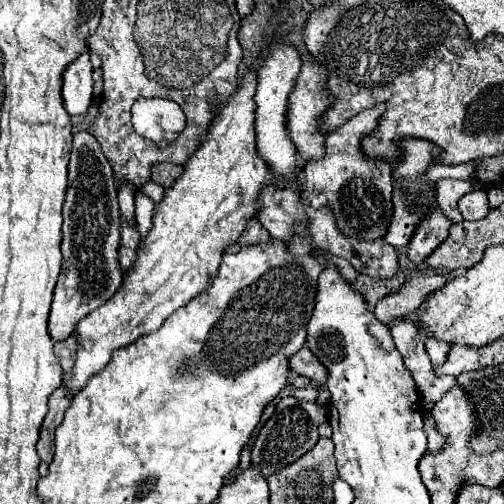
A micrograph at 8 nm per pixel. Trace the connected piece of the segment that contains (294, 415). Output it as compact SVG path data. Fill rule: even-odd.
M286 396L276 404L274 414L270 420L262 426L256 444L252 448L252 464L262 468L262 476L276 474L278 470L286 468L288 464L296 462L300 456L304 456L308 450L314 448L318 440L318 426L328 420L328 412L324 406L316 402L304 402L294 396Z

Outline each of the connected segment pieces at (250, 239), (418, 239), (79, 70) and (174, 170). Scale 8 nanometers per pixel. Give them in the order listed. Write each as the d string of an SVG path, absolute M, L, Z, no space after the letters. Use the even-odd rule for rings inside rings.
M252 218L252 220L248 222L246 230L242 232L240 240L238 240L236 244L232 244L228 250L230 250L230 252L234 252L234 250L240 250L240 246L242 246L242 244L258 244L258 242L266 242L266 240L270 240L268 230L264 230L264 232L262 232L262 224L260 224L256 218Z
M434 208L430 216L426 216L420 222L420 228L414 232L408 244L408 258L414 264L424 264L424 260L448 238L450 224L452 222L446 216L442 216L438 208Z
M87 50L64 71L62 98L70 116L86 114L88 106L92 103L94 88L92 72L93 67Z
M164 162L164 164L152 166L152 182L160 184L160 186L164 186L164 188L168 188L170 184L174 184L174 180L176 180L180 174L182 174L182 168L176 166L176 164Z

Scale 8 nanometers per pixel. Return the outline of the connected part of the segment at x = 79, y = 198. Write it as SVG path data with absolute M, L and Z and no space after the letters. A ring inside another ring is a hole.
M86 130L74 134L74 148L68 164L68 190L64 202L62 234L64 262L54 288L54 300L48 318L48 334L56 342L66 340L74 332L78 320L104 304L104 300L110 300L122 280L122 268L118 262L120 210L114 176L100 144Z

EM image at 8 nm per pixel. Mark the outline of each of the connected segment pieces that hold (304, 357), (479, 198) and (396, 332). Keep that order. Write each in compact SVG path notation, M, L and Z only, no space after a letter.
M304 346L296 356L292 356L290 368L294 374L302 374L318 384L326 384L326 380L328 380L328 372L326 372L324 364L310 352L308 346Z
M472 190L472 192L464 194L458 202L458 208L460 208L464 220L482 220L490 212L484 190Z
M410 318L396 320L390 332L396 350L402 354L406 368L412 372L412 378L422 398L422 410L428 414L430 404L436 404L452 386L456 386L456 378L436 376L428 360L428 354L424 350L424 338L416 336L416 324L412 324Z

